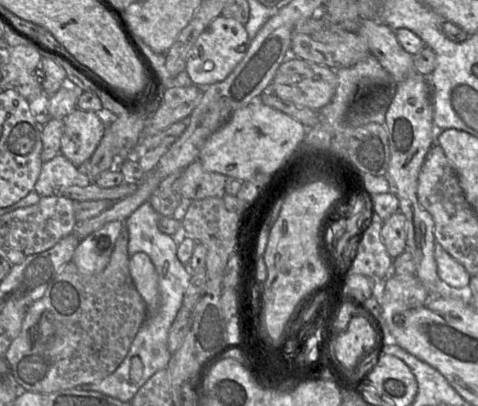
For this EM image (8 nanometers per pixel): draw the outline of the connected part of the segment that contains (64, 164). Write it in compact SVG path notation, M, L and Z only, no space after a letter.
M59 153L48 162L43 163L33 190L40 197L61 196L59 188L67 188L72 185L87 186L92 182L94 181L91 181L84 173L84 166L75 166Z

